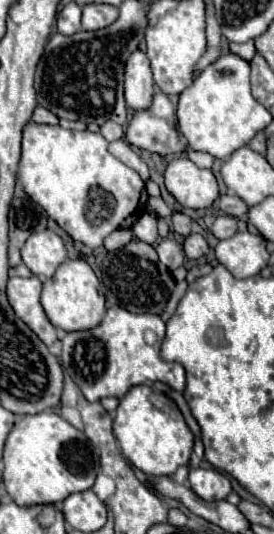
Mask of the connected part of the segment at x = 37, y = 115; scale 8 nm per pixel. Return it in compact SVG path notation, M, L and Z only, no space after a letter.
M37 107L37 109L33 111L31 121L33 121L33 123L49 123L49 125L55 125L59 119L57 119L51 111L47 111L45 107Z

